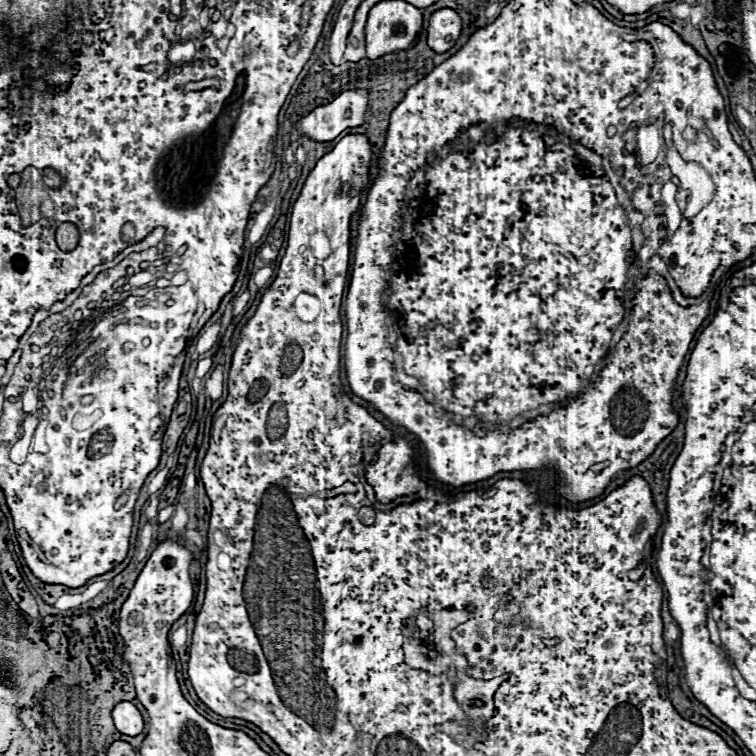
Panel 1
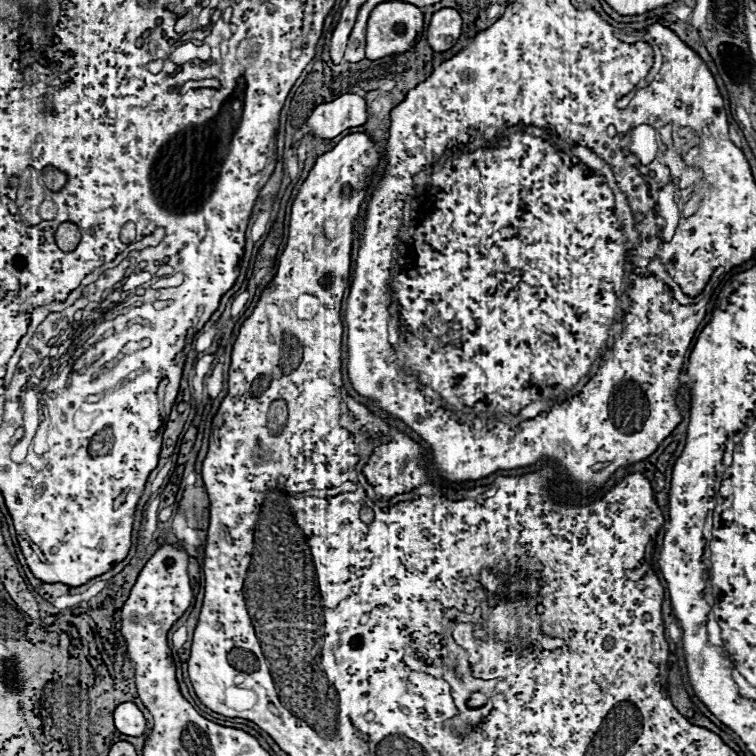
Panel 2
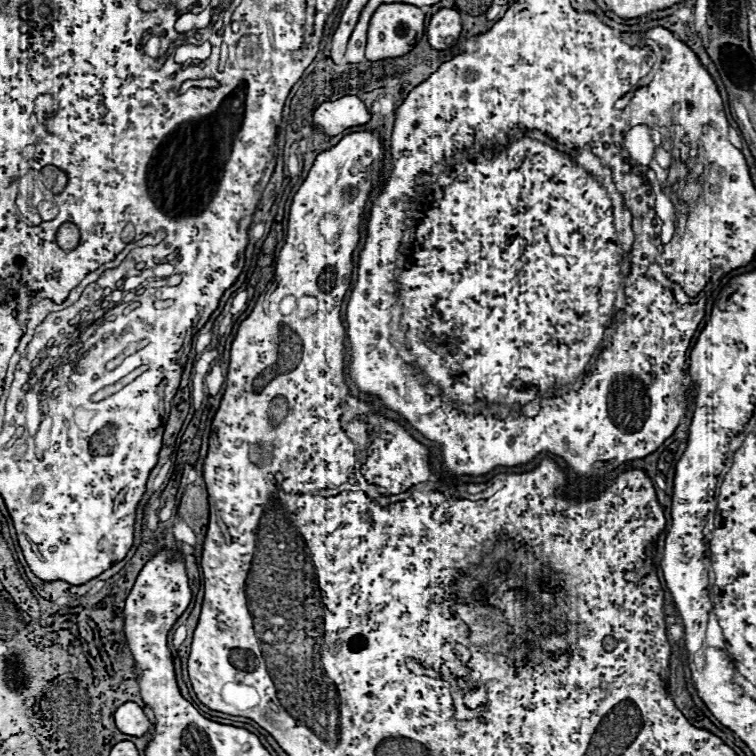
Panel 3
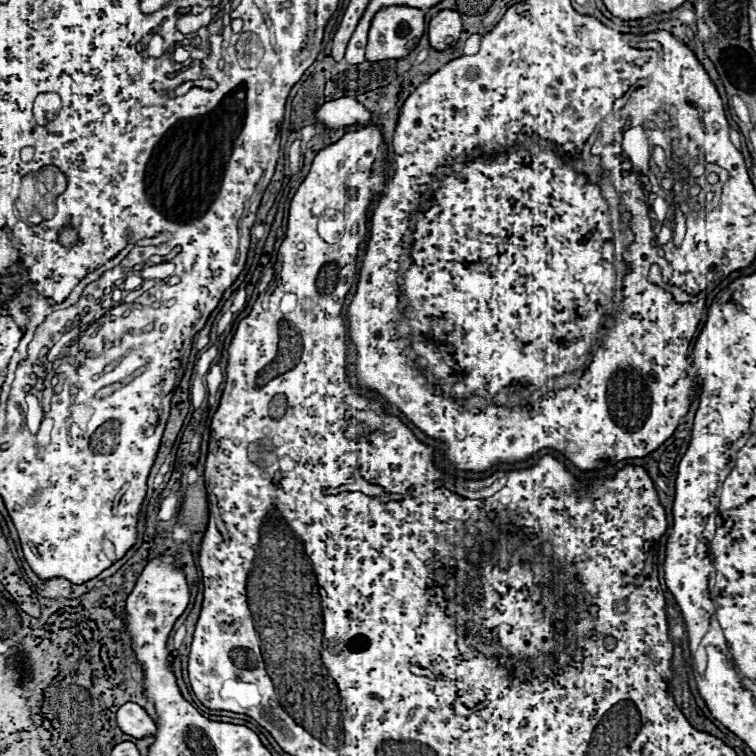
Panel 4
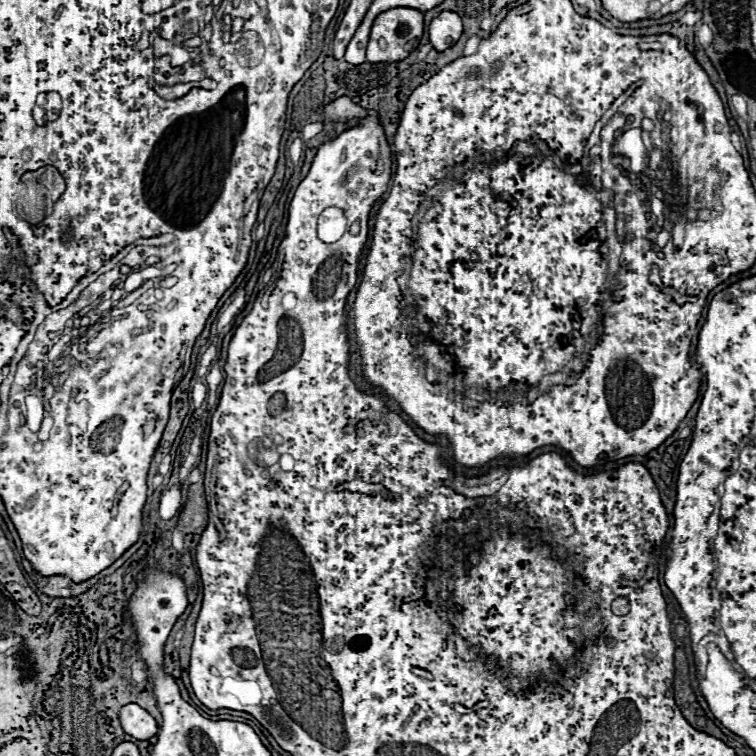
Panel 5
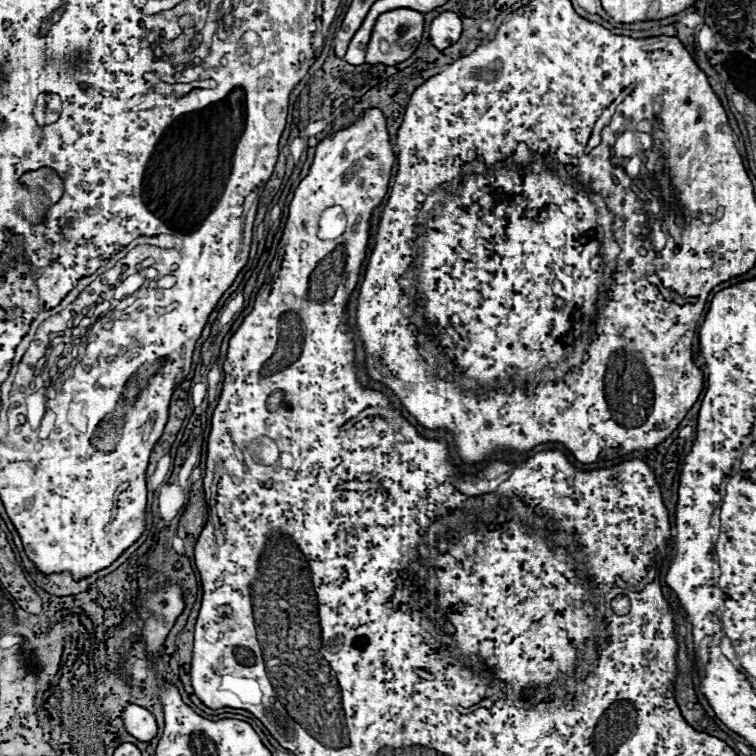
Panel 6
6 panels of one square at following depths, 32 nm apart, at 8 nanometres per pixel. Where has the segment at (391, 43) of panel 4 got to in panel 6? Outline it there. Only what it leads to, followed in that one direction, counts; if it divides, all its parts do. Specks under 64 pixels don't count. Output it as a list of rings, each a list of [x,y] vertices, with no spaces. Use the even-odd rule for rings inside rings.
[[[396,8],[378,16],[368,50],[366,64],[394,66],[408,60],[424,28],[424,14],[410,8]]]

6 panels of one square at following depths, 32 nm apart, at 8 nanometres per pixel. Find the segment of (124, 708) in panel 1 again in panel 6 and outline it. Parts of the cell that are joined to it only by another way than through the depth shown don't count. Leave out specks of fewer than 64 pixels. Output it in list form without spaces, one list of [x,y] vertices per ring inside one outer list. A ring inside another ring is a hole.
[[[128,706],[124,710],[124,726],[128,730],[128,734],[132,734],[134,738],[142,740],[142,742],[150,742],[156,736],[156,718],[142,706]]]

